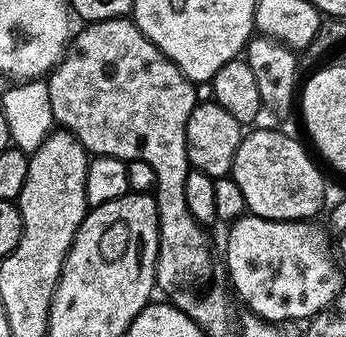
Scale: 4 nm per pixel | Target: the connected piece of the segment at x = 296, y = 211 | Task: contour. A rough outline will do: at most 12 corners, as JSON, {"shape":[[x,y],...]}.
{"shape":[[249,131],[230,178],[251,215],[315,221],[328,188],[294,137]]}

